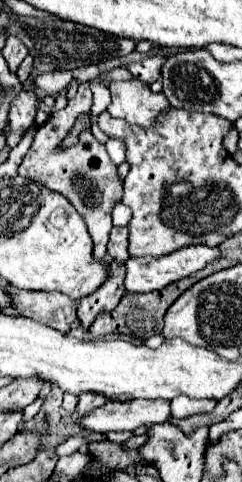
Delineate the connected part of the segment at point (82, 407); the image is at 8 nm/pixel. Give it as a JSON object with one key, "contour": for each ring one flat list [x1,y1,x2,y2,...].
{"contour":[[82,393,78,397,78,415,84,415,84,413,90,413,94,411,96,407,104,405,108,399,102,395,102,393]]}

